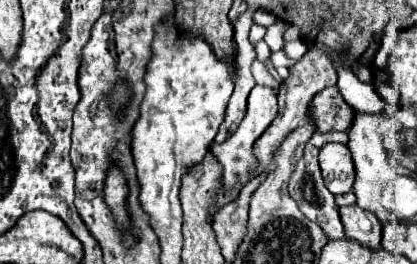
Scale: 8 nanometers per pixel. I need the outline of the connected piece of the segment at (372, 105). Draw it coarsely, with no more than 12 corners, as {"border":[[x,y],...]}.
{"border":[[353,69],[339,71],[337,89],[345,103],[367,115],[385,103],[373,85],[359,83]]}

